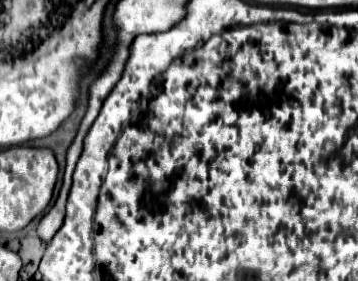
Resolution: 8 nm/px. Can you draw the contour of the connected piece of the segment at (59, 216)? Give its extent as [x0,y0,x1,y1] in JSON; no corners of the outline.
[37,189,67,241]

